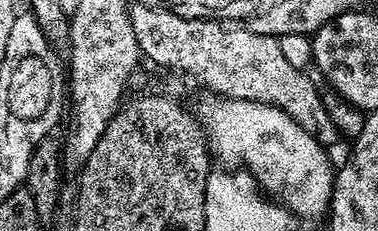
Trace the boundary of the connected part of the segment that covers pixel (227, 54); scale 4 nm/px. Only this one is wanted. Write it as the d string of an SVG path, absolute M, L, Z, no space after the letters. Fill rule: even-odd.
M237 24L233 32L233 44L231 46L219 44L219 52L213 52L213 80L203 81L201 86L210 92L216 92L218 96L265 102L277 106L285 110L289 118L293 118L305 130L309 130L309 134L313 134L313 138L317 138L319 144L332 146L331 144L340 143L339 131L335 129L333 122L329 122L329 114L323 105L320 89L315 89L312 80L289 60L280 44L282 43L278 37L257 34Z

